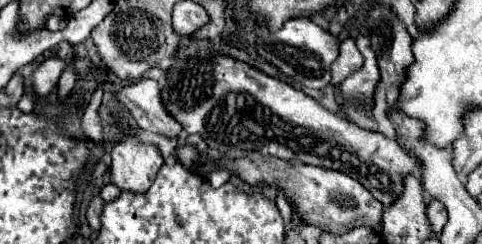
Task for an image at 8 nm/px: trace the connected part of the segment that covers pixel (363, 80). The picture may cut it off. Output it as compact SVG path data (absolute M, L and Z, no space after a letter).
M359 36L357 38L357 46L365 58L365 64L361 70L353 72L349 78L345 78L339 88L343 92L343 96L347 98L357 98L357 100L367 100L373 96L375 86L379 82L379 66L375 60L375 52L371 50L371 42L367 36Z

